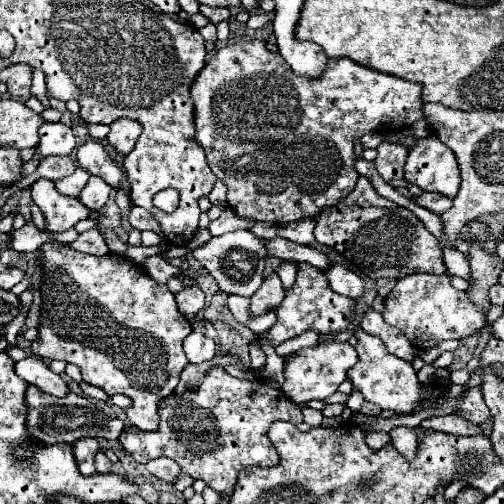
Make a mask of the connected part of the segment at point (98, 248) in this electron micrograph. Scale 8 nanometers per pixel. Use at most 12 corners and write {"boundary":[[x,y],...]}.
{"boundary":[[87,230],[67,246],[79,252],[107,256],[99,230]]}

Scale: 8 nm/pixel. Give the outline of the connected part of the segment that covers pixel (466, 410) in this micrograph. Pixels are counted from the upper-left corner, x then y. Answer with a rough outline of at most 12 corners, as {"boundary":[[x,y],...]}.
{"boundary":[[481,386],[459,402],[457,414],[473,424],[489,422],[491,414]]}

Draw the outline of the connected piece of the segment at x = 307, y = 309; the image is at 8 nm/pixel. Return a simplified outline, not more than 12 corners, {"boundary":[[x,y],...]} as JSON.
{"boundary":[[297,266],[293,288],[259,334],[275,348],[315,330],[333,340],[355,300],[335,294],[323,270]]}

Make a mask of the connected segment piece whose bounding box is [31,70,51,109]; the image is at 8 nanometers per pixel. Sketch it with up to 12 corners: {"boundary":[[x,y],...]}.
{"boundary":[[33,70],[31,94],[41,100],[45,109],[51,107],[45,94],[45,76]]}

